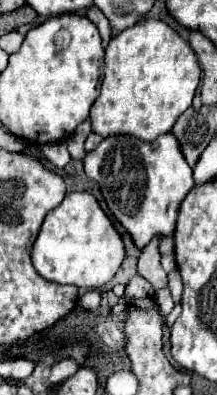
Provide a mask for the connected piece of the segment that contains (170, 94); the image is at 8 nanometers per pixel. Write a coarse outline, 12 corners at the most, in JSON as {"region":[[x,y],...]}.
{"region":[[163,20],[105,48],[93,132],[155,140],[201,68]]}

